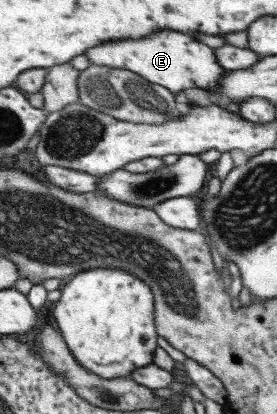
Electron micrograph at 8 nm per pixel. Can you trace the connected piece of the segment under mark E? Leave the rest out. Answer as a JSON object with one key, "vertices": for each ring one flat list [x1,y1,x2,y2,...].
{"vertices":[[162,30,142,40,106,42,90,50,90,54,86,56,91,60,91,64,132,70,150,82,169,88,173,93,182,92,188,88,215,91,221,87,221,78,226,72,214,48,176,30]]}

